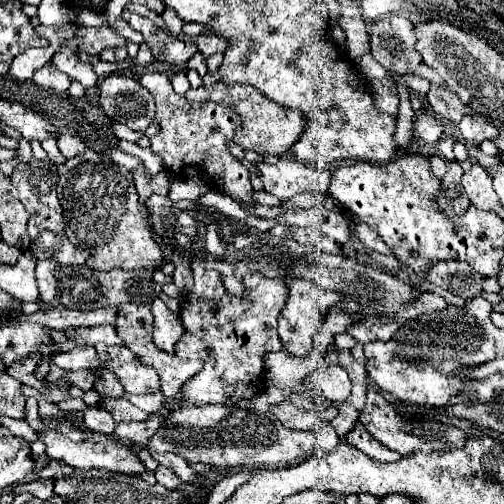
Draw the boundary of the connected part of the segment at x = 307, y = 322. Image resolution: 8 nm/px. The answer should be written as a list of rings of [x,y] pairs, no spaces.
[[[288,281],[288,289],[290,289],[288,301],[278,317],[278,335],[284,345],[284,351],[288,351],[292,357],[306,357],[312,349],[314,335],[320,331],[326,315],[330,313],[330,307],[340,301],[340,293],[324,291],[316,287],[312,281],[304,281],[300,285],[294,285],[294,281]]]

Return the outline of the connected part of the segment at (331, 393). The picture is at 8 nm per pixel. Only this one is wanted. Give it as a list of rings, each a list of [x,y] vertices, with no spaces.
[[[330,365],[324,369],[318,369],[314,373],[314,381],[318,383],[324,397],[332,403],[342,403],[350,395],[350,379],[348,373],[340,365]]]

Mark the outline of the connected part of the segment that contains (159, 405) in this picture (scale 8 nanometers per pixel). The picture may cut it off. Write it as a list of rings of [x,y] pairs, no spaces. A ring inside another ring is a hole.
[[[161,392],[149,395],[125,394],[124,398],[149,415],[159,413],[164,408],[166,402],[166,398]]]

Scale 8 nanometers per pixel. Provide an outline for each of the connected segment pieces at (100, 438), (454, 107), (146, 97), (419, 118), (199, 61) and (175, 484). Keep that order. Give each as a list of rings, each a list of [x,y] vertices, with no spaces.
[[[44,427],[42,431],[36,431],[38,439],[46,445],[46,455],[50,459],[58,459],[58,461],[64,461],[64,463],[68,463],[72,467],[80,467],[80,469],[96,467],[96,469],[106,469],[106,471],[112,471],[112,473],[132,473],[132,475],[144,473],[144,465],[138,461],[138,457],[134,453],[128,453],[128,449],[124,445],[120,445],[116,439],[112,439],[110,435],[94,433],[90,429],[84,429],[82,433],[84,433],[82,441],[74,443],[62,431],[52,429],[52,427]]]
[[[430,85],[426,99],[436,115],[440,115],[442,119],[448,119],[452,123],[460,123],[460,119],[466,115],[466,109],[468,109],[468,107],[464,107],[464,103],[460,103],[456,93],[452,93],[450,89],[436,87],[436,85]]]
[[[104,77],[100,83],[100,105],[112,121],[124,123],[132,131],[146,131],[152,123],[154,101],[150,93],[132,77]]]
[[[426,113],[416,115],[414,131],[424,143],[430,143],[430,145],[442,137],[442,125],[436,121],[434,115],[426,115]]]
[[[197,51],[187,63],[187,69],[196,70],[201,77],[207,73],[206,60],[200,51]]]
[[[158,465],[158,469],[154,471],[154,475],[156,475],[156,481],[160,485],[168,487],[168,489],[178,489],[180,487],[180,479],[168,467],[164,467],[164,465]]]

